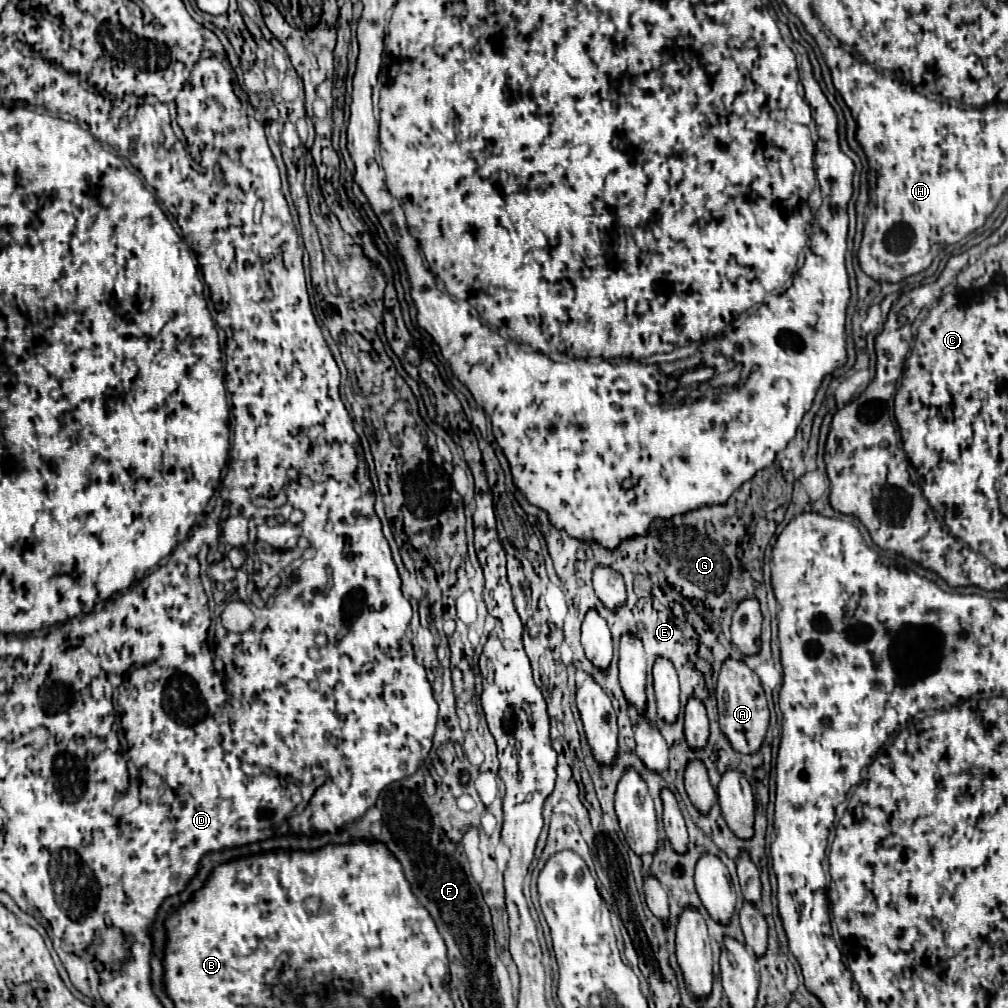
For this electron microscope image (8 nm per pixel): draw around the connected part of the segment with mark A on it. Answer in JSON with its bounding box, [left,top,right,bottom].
[716,657,770,753]

